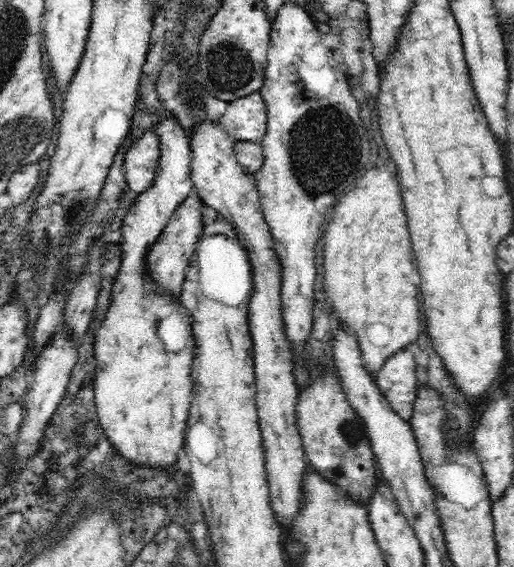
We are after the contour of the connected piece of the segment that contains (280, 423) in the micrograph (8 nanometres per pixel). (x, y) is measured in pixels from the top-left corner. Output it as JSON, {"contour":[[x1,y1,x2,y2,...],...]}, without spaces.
{"contour":[[198,122,189,141,192,152,191,179,195,192,206,207,216,209,221,218,232,223,250,257,253,290,248,304,248,327,254,345,258,424,264,445,270,503,280,522,290,527,304,498,302,480,306,476,308,461,296,426,298,385,294,377,294,355,282,320,282,264,261,209,255,175,244,171,237,161,234,140,221,126,221,122]]}

